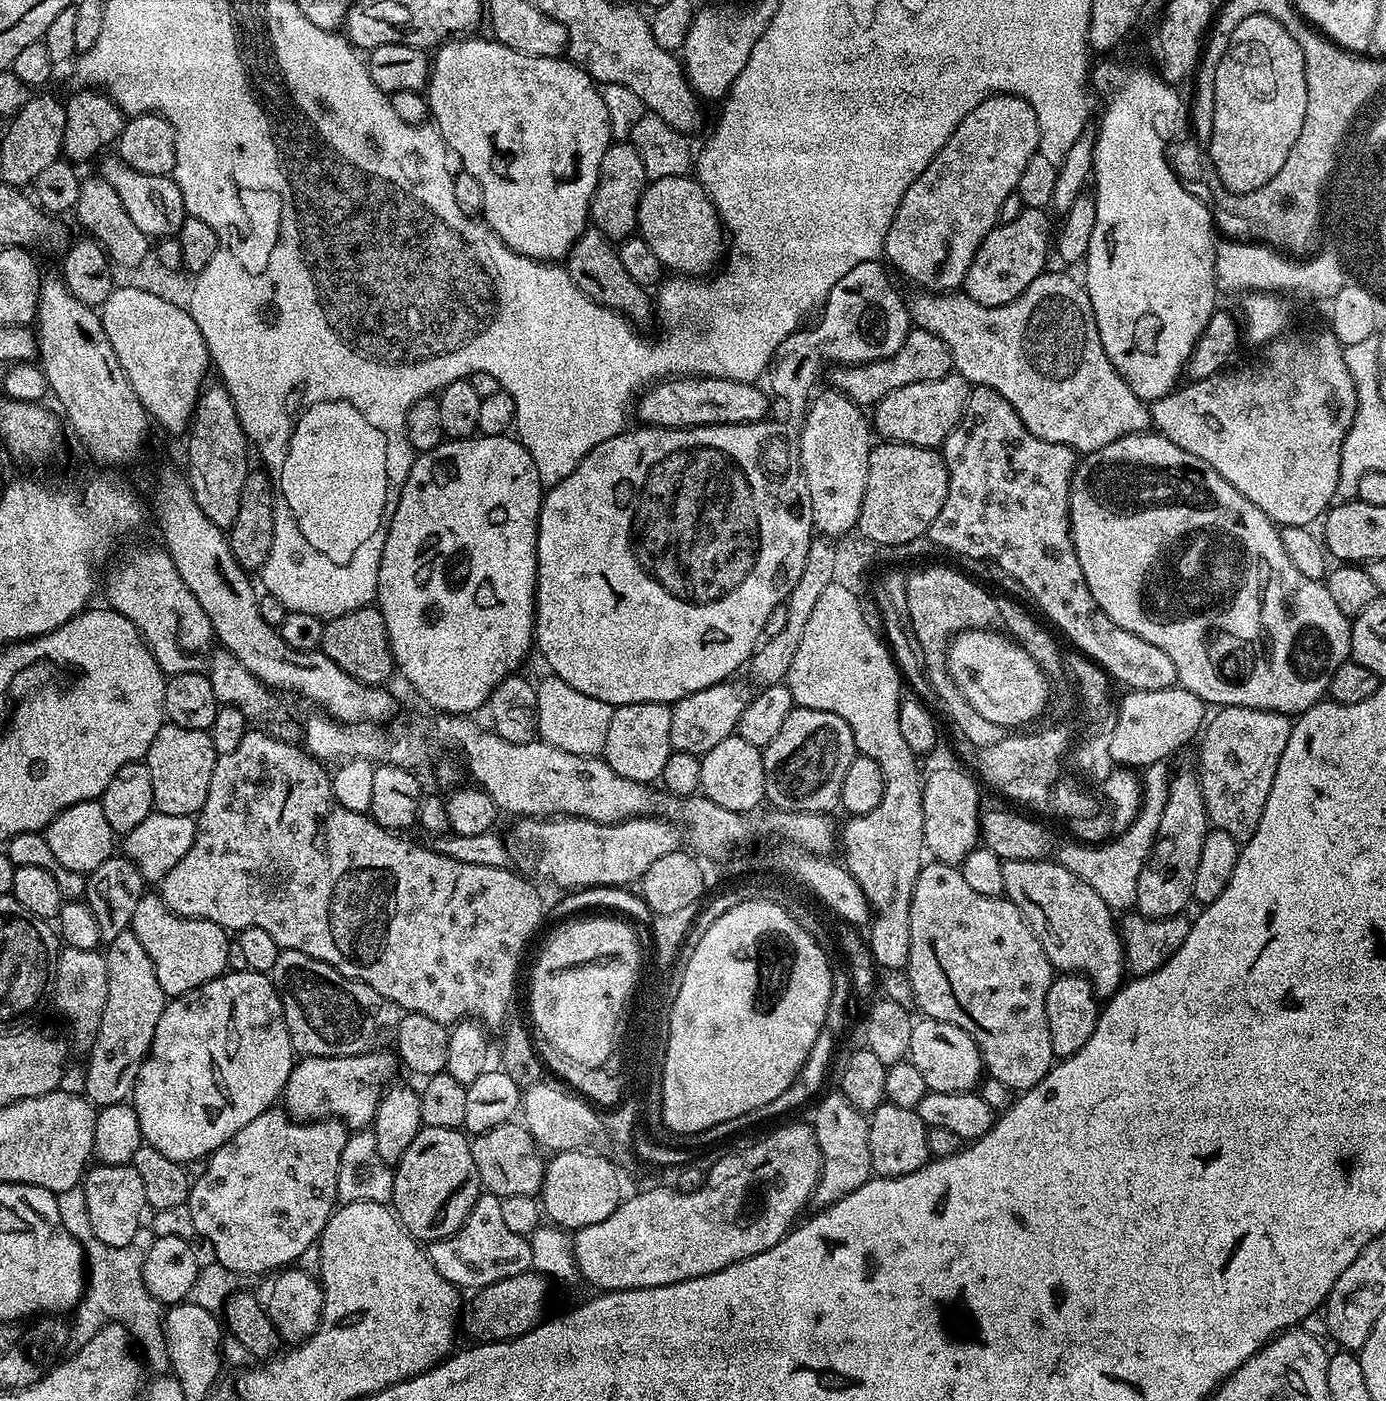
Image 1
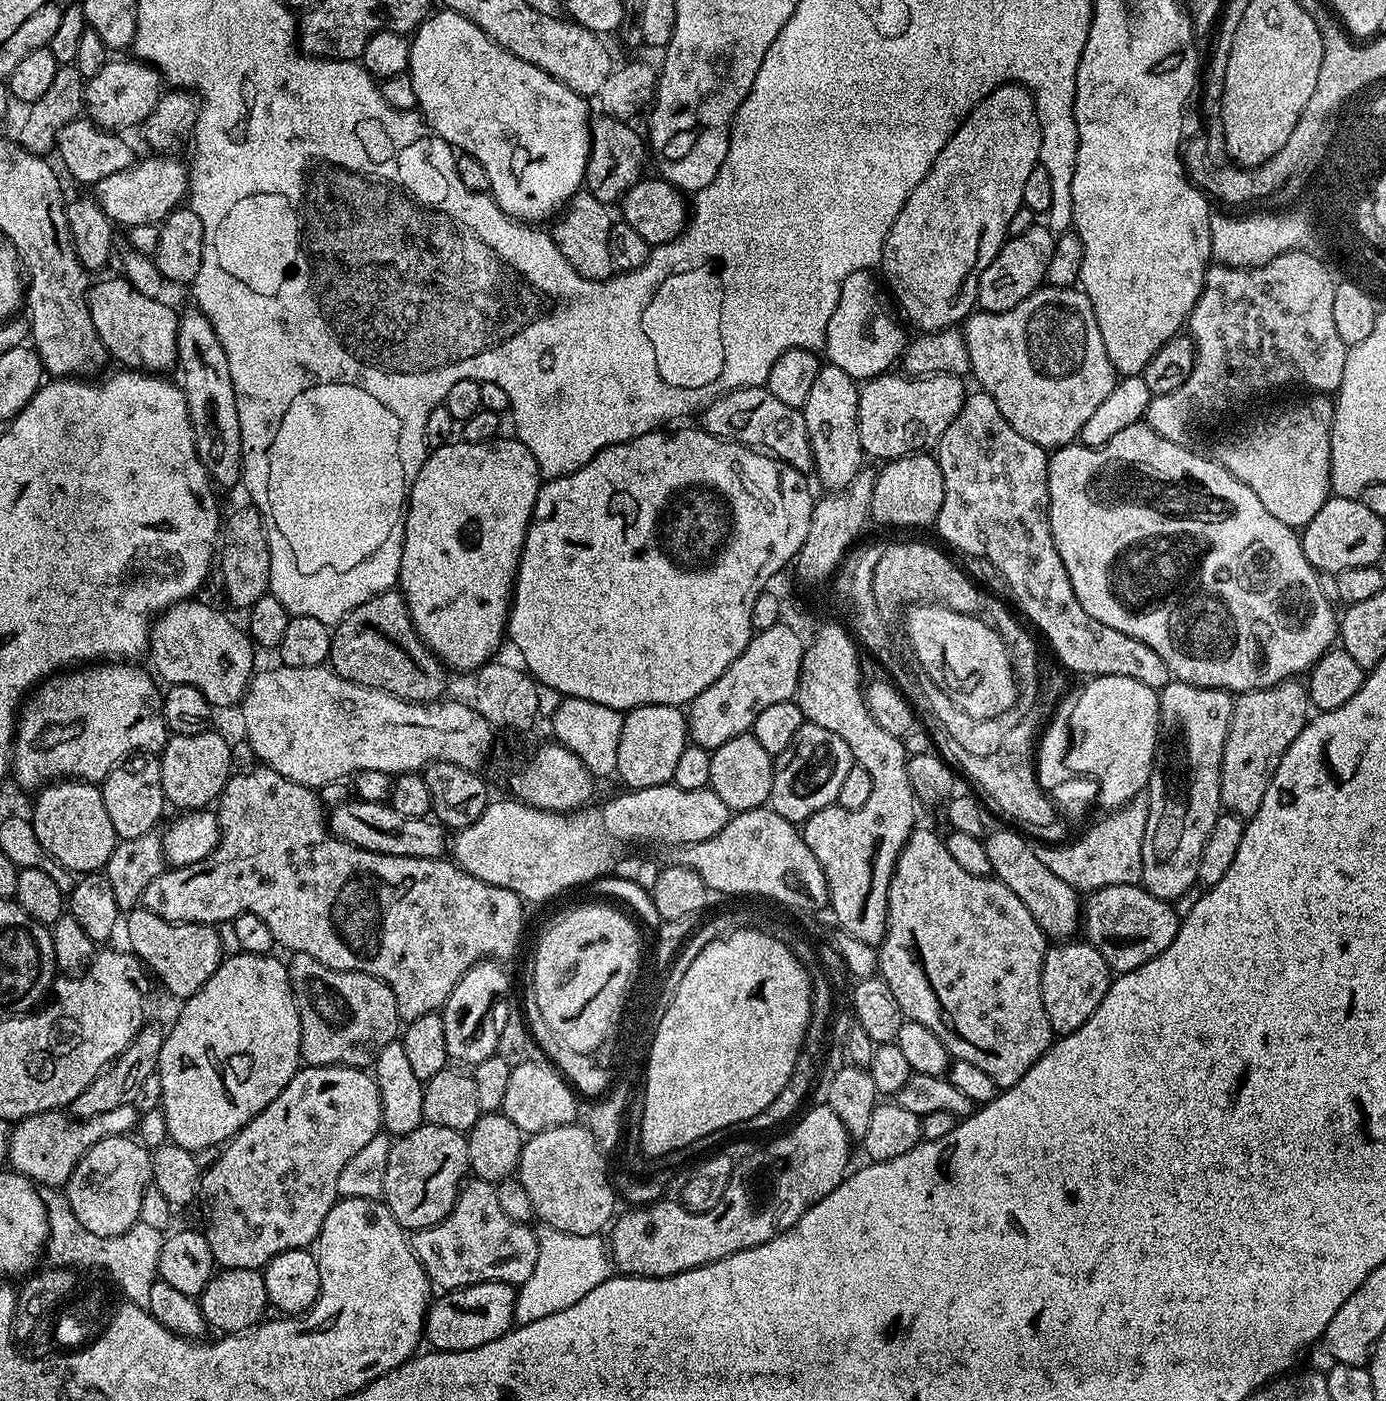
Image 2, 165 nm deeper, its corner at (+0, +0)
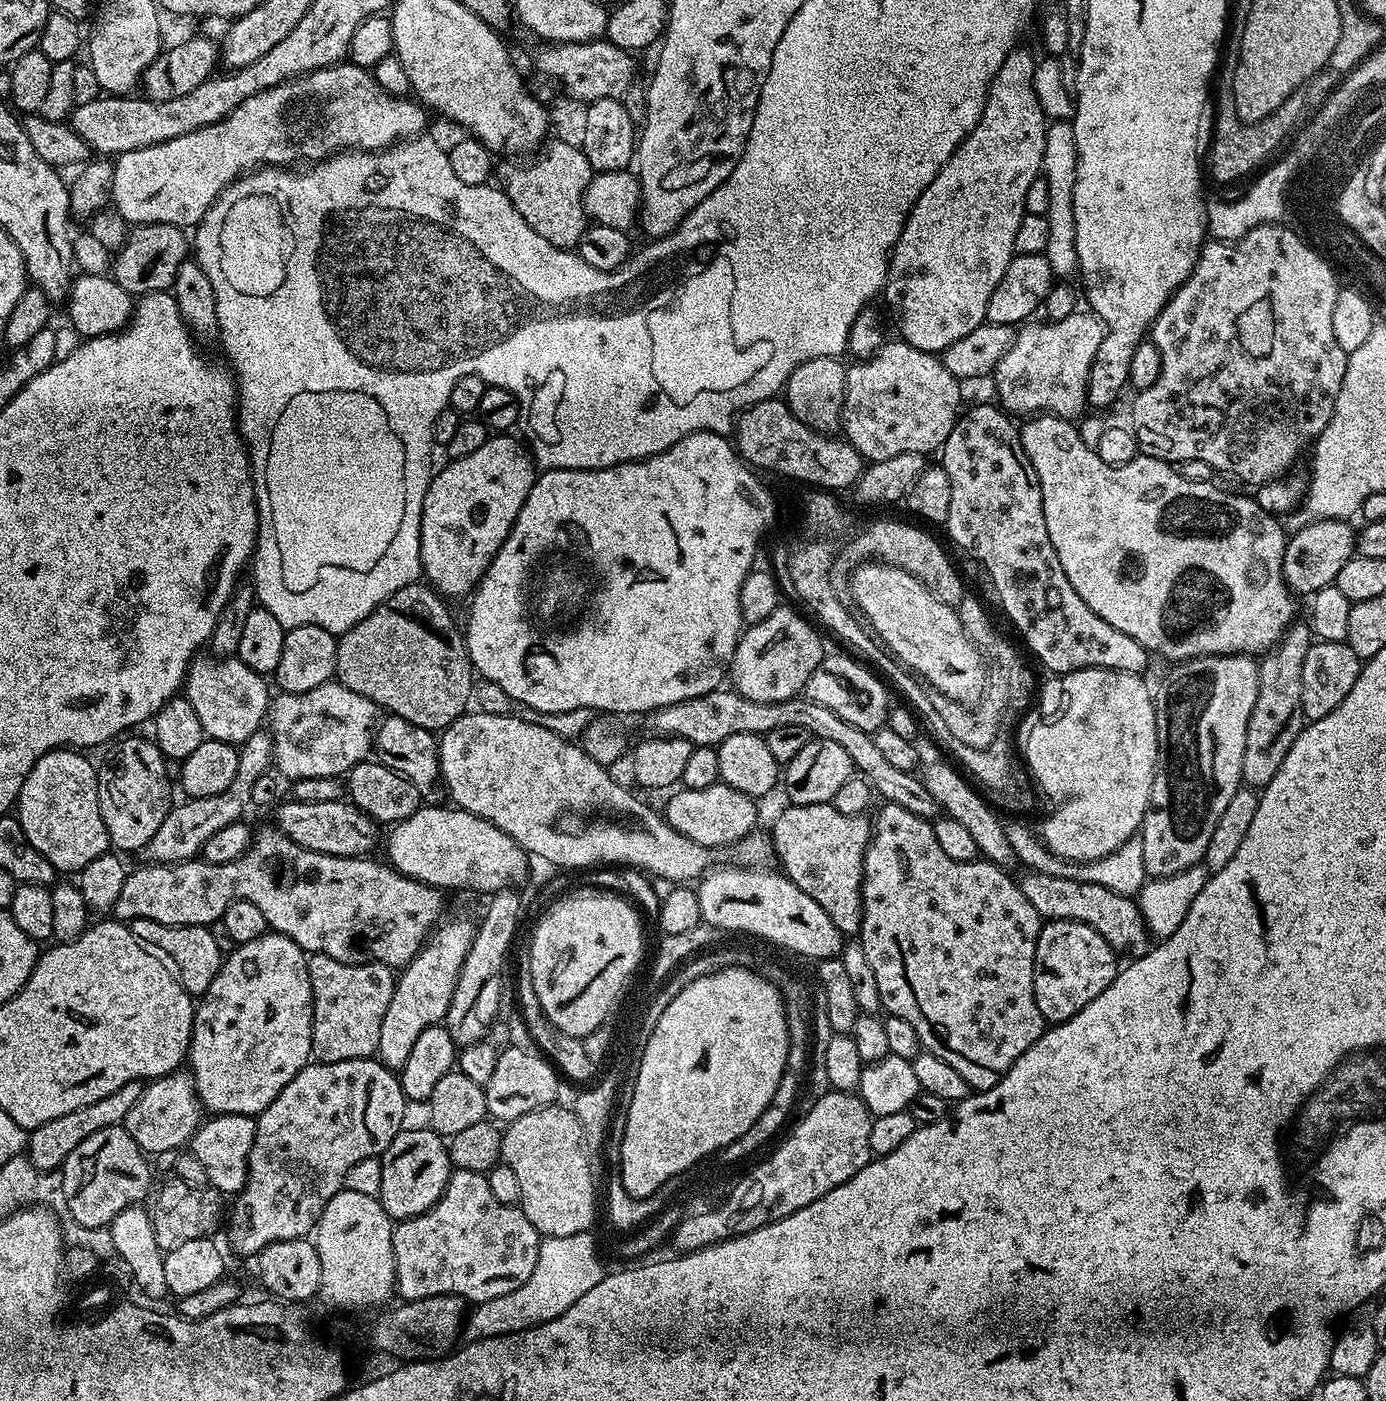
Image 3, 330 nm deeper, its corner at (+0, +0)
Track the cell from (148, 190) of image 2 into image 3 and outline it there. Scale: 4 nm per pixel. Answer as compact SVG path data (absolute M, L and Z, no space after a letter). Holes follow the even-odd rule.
M341 62L333 64L330 68L319 68L317 72L309 72L302 76L284 81L283 84L268 88L264 92L254 94L250 98L246 98L246 102L242 102L228 116L219 120L217 124L208 124L205 128L199 128L197 132L190 134L182 134L182 138L174 138L165 144L158 146L146 146L142 150L134 150L133 152L124 152L121 156L115 157L112 173L114 174L114 182L112 183L111 203L114 205L115 211L123 214L124 219L129 225L139 226L142 224L179 224L181 226L195 226L204 219L204 216L216 203L220 193L232 183L233 180L243 177L251 168L256 168L259 164L268 164L264 166L280 166L284 159L287 158L288 152L300 152L307 146L312 152L324 152L327 148L331 150L383 150L389 146L395 145L397 142L403 141L405 138L415 138L425 131L424 128L425 109L421 107L415 99L401 98L398 96L387 96L381 88L376 85L376 79L373 78L371 71L367 68L360 68L357 64L351 62ZM308 112L324 112L321 120L312 120L312 116Z

